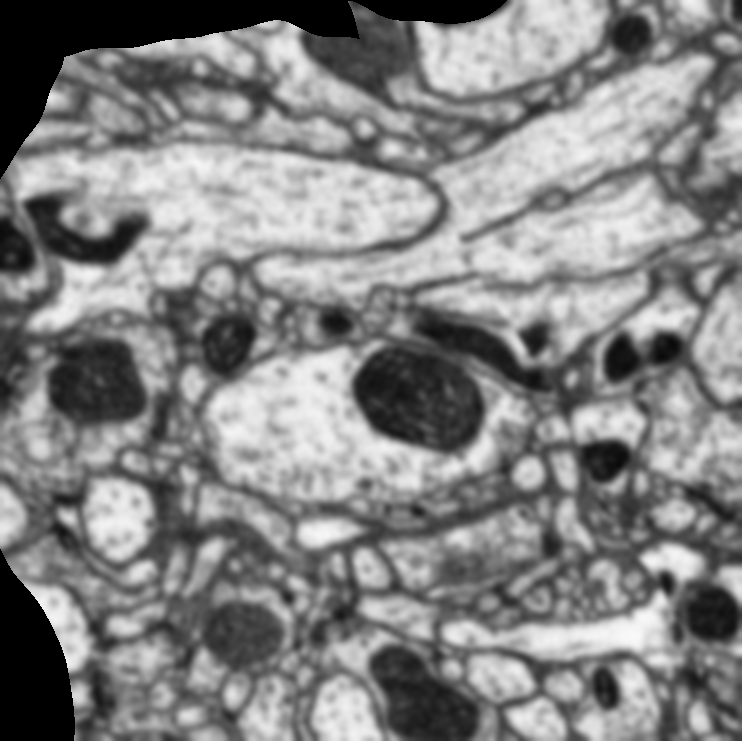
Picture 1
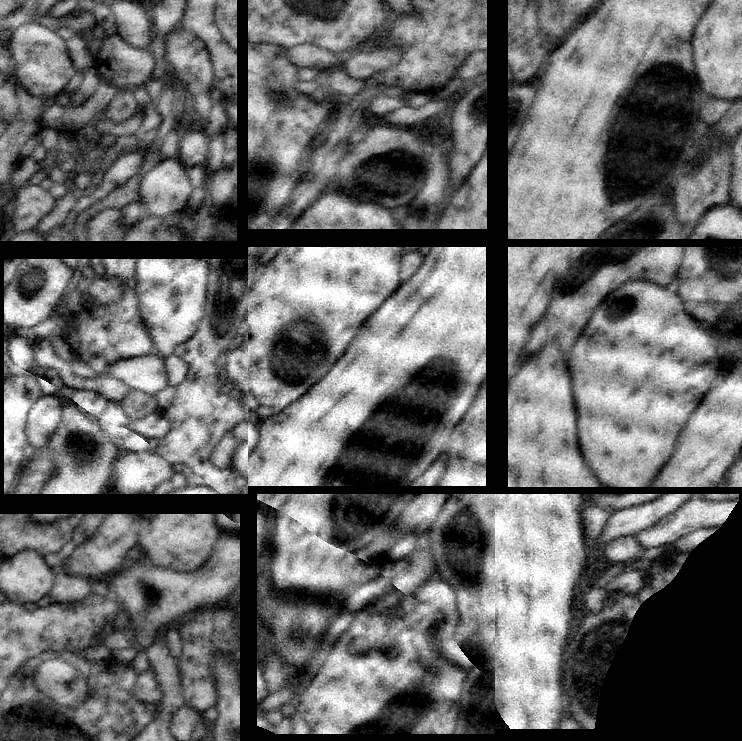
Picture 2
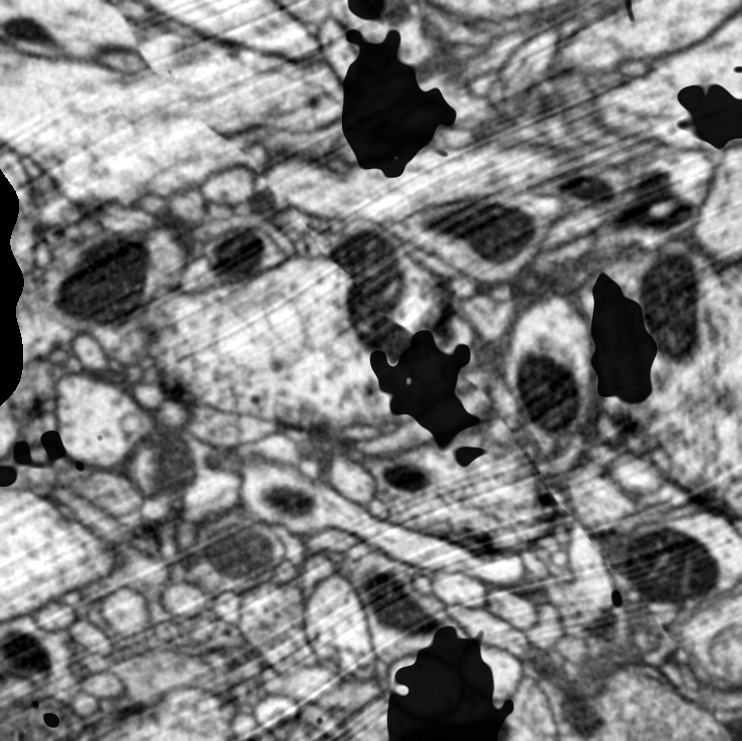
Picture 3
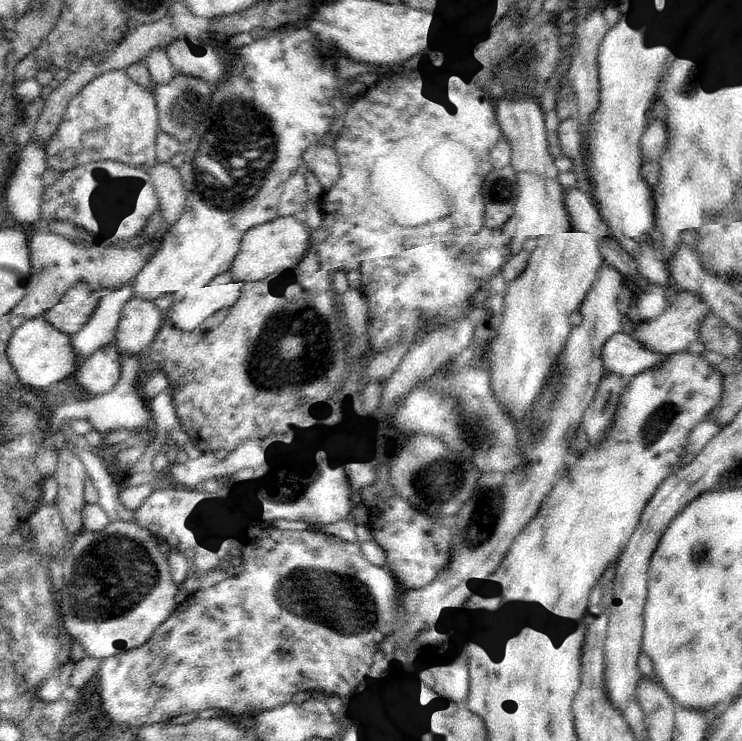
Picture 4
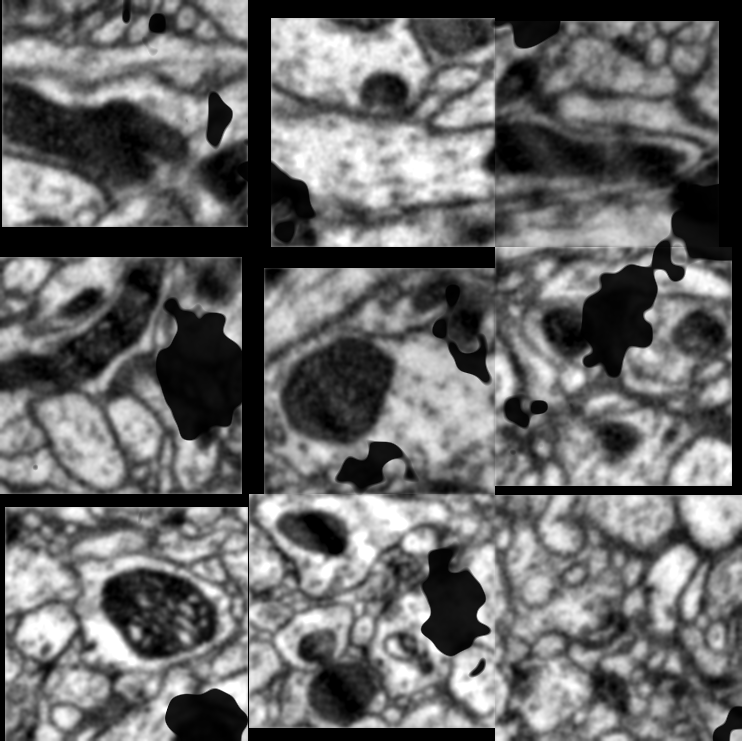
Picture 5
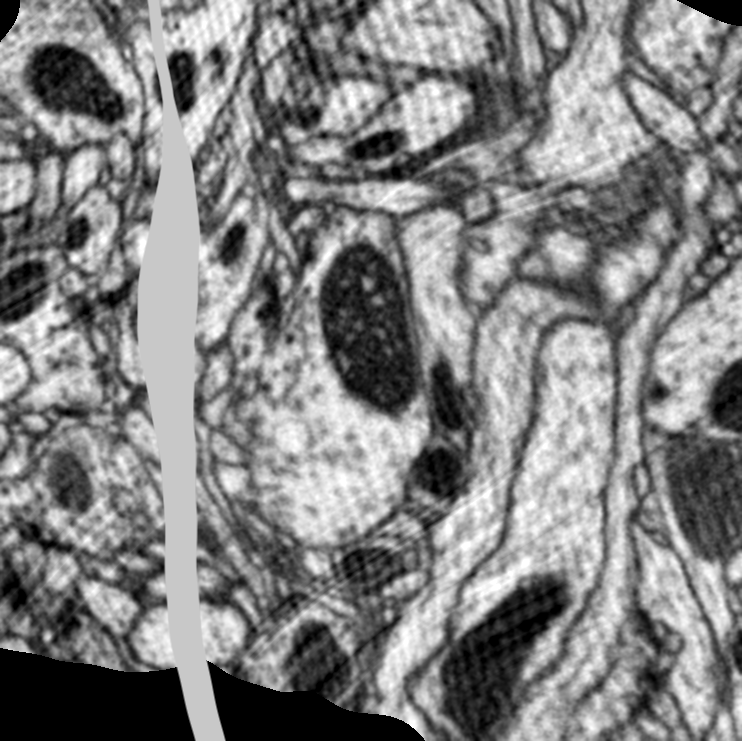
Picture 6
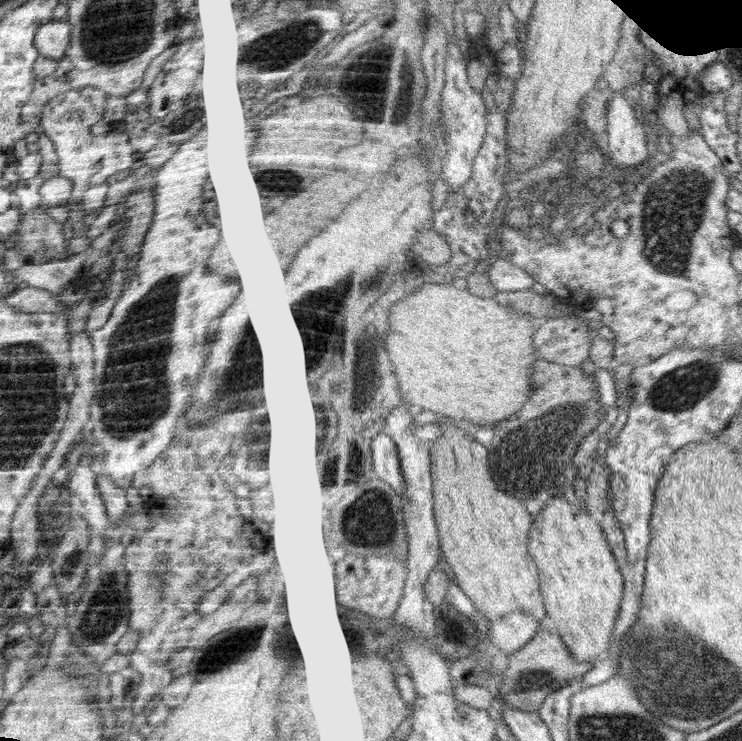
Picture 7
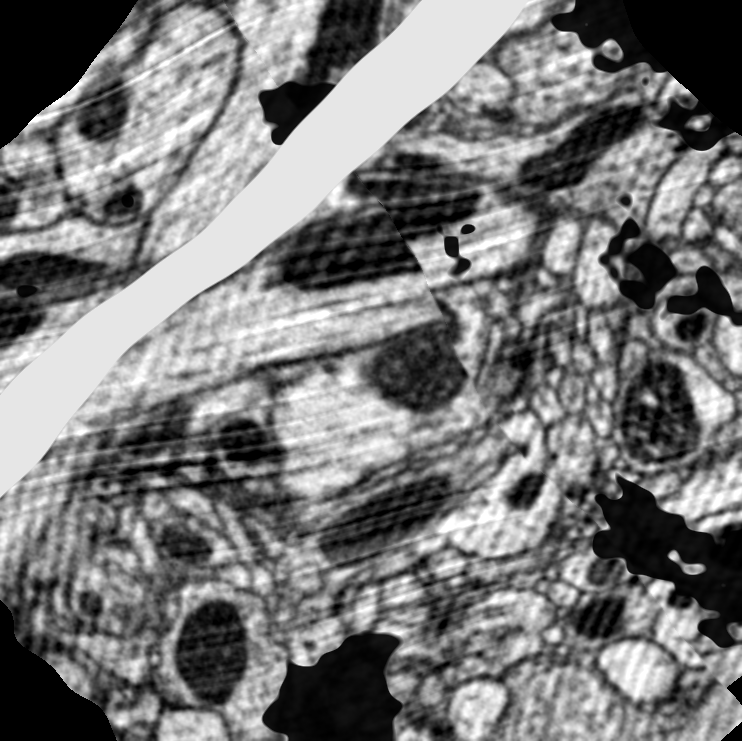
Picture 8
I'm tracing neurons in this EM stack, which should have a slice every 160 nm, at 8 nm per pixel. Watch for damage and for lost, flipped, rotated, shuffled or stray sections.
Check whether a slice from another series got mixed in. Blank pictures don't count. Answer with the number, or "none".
7

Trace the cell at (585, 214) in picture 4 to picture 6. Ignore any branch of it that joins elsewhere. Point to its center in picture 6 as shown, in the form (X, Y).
(404, 584)

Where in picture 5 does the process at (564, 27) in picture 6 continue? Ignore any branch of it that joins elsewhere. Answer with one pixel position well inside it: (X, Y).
(20, 277)

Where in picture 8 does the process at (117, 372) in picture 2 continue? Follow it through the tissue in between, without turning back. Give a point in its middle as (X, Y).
(546, 402)

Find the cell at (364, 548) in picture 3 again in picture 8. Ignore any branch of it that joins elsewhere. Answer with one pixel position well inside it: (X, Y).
(459, 639)

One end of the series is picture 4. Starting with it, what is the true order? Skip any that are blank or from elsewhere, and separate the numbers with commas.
4, 3, 1, 6, 5, 8, 2

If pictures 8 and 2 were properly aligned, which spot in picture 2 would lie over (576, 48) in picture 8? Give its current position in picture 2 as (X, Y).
(366, 713)

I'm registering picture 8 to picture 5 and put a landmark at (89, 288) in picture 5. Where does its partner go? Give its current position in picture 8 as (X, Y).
(481, 141)

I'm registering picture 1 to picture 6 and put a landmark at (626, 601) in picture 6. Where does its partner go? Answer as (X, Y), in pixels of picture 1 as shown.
(221, 109)

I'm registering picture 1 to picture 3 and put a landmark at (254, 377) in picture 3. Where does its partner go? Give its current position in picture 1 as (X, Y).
(262, 461)

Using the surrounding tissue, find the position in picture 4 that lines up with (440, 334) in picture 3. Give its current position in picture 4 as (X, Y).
(360, 398)

